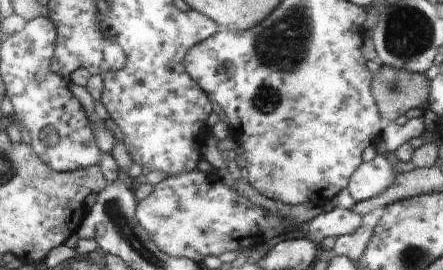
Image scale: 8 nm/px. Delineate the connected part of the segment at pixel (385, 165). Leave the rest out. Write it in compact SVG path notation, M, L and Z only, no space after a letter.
M377 154L375 159L363 162L348 183L348 191L355 202L365 201L382 194L394 182L394 159L388 160Z

